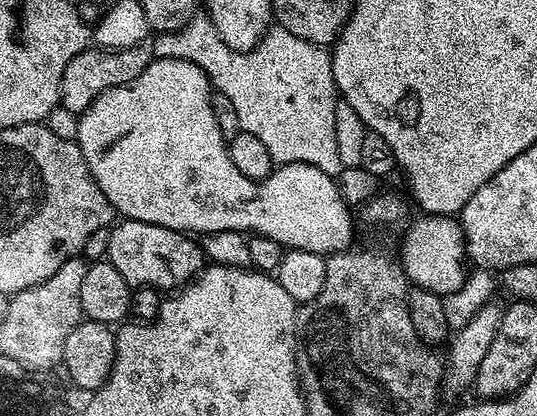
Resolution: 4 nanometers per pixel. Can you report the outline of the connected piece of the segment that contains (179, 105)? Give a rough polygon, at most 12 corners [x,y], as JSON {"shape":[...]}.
{"shape":[[155,58],[78,115],[112,211],[348,249],[338,181],[237,172],[211,79]]}

